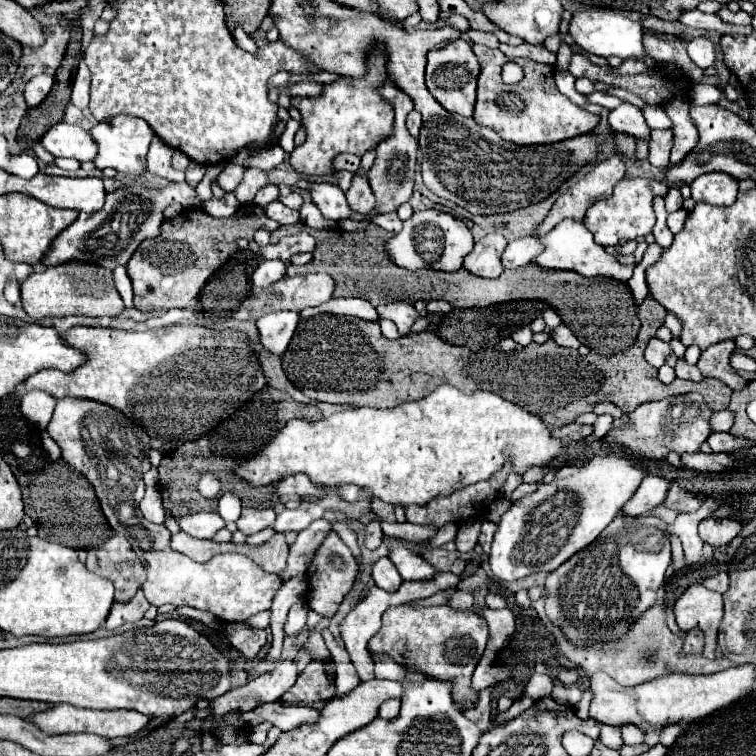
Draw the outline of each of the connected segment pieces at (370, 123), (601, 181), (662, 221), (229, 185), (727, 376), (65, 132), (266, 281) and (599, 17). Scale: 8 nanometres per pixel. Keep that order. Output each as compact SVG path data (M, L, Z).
M373 46L373 50L369 50L369 74L365 74L365 78L341 76L331 84L323 84L323 92L315 98L301 98L301 96L291 98L291 104L301 112L303 126L307 128L307 140L305 144L297 146L289 154L289 164L297 172L305 172L305 174L333 174L335 172L333 158L337 154L347 152L347 154L363 156L365 152L373 150L381 140L389 138L393 134L393 106L385 102L381 94L377 94L381 84L385 84L385 50L381 50L381 46Z
M613 154L593 166L579 182L575 182L567 192L563 192L545 220L535 228L535 234L547 234L553 226L565 218L577 218L579 222L585 218L585 212L593 202L601 196L611 196L613 186L625 176L625 160L621 154Z
M653 198L653 210L655 210L655 216L657 216L657 222L653 226L653 236L655 236L655 242L663 248L669 248L671 242L673 242L673 234L667 226L667 210L665 210L665 204L663 204L663 198Z
M229 164L217 178L217 184L225 190L225 192L234 192L243 178L243 166L237 164Z
M735 340L729 342L721 342L717 346L709 346L701 358L699 358L699 370L703 376L713 376L713 378L721 378L727 386L731 386L733 390L741 390L745 388L747 380L743 380L741 376L737 376L731 370L729 364L729 356L735 350Z
M67 122L55 124L43 136L43 140L39 140L39 144L53 156L75 158L79 162L93 162L93 158L97 156L97 146L93 142L91 132Z
M271 260L271 262L261 262L253 276L251 276L251 282L255 288L267 288L271 286L273 282L281 280L285 276L285 264L283 262L277 262L277 260Z
M591 8L591 10L579 10L579 12L575 12L573 16L571 16L571 22L569 22L569 34L571 34L571 38L575 40L575 44L579 44L583 50L587 50L587 52L591 52L591 54L597 54L597 56L601 56L601 58L609 58L609 56L617 56L617 58L621 58L621 60L627 60L627 58L639 58L639 56L645 56L645 60L649 60L647 58L647 54L645 54L645 48L643 48L643 28L641 28L641 24L639 22L633 22L633 20L629 20L629 18L625 18L621 12L615 12L615 10L605 10L605 8Z

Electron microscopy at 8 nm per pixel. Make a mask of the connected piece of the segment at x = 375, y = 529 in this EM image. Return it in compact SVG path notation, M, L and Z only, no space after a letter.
M373 520L369 524L365 524L365 546L369 550L375 550L379 548L383 542L383 532L381 532L381 522L379 520Z

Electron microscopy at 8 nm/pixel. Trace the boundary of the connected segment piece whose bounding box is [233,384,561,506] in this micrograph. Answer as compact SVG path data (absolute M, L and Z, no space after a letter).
M443 384L423 400L405 402L395 408L361 406L347 408L319 422L291 420L285 424L285 430L269 440L267 446L269 448L263 452L253 454L249 462L233 468L233 472L245 482L251 482L251 486L269 486L287 476L305 472L317 486L333 488L339 484L355 484L359 488L367 488L383 502L423 506L441 494L453 494L455 490L479 480L489 480L507 462L511 462L511 470L519 476L531 466L547 466L561 450L561 440L551 436L551 430L541 418L521 410L517 404L507 402L493 392L479 390L467 396L461 390Z

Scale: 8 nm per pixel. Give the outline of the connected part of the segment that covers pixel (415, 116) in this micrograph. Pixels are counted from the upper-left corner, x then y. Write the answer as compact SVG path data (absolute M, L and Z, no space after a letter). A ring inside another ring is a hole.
M411 110L407 116L407 130L411 132L413 138L419 136L419 128L421 128L421 114L417 110Z

